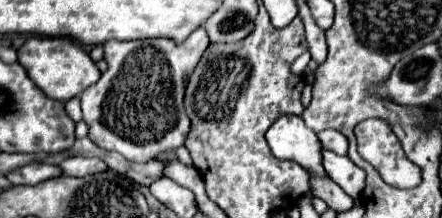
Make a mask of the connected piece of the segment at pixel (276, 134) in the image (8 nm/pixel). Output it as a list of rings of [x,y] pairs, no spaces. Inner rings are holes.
[[[300,116],[278,118],[278,122],[266,132],[266,140],[276,158],[292,160],[318,178],[326,176],[322,166],[322,144],[318,136],[306,128]]]

